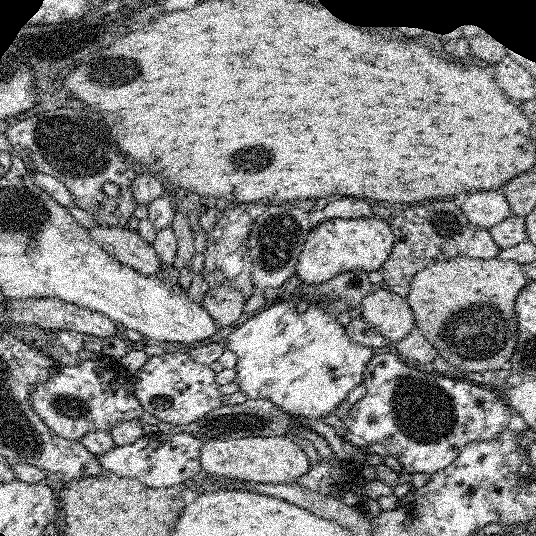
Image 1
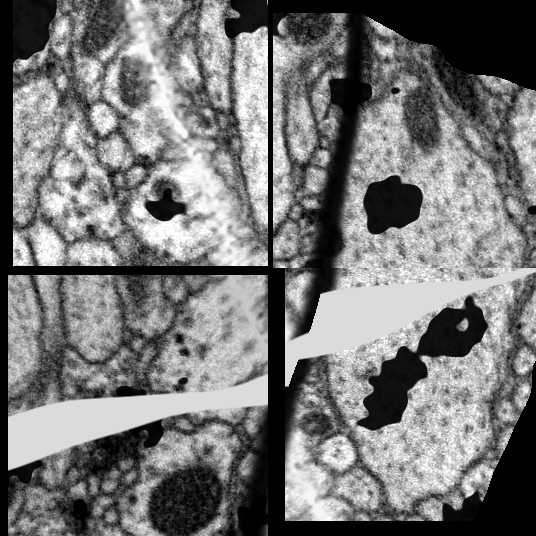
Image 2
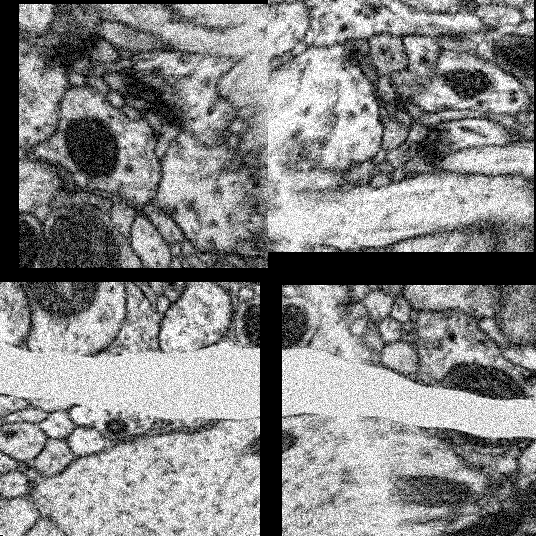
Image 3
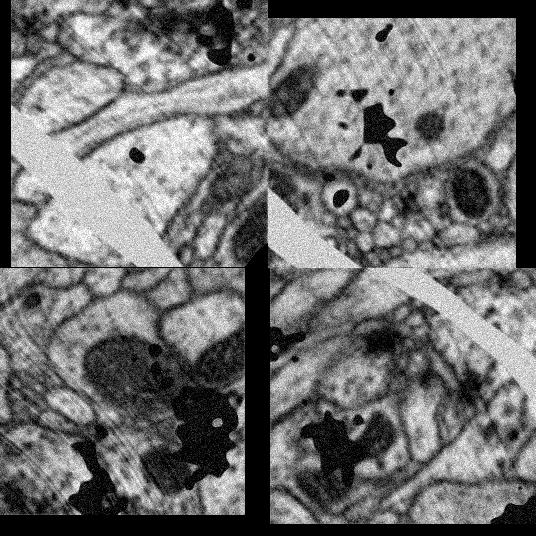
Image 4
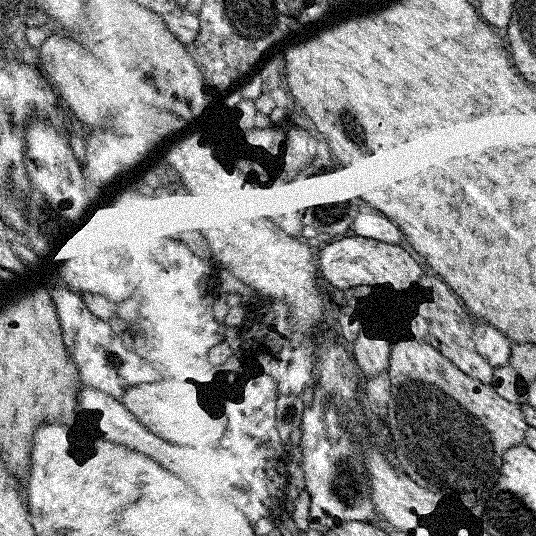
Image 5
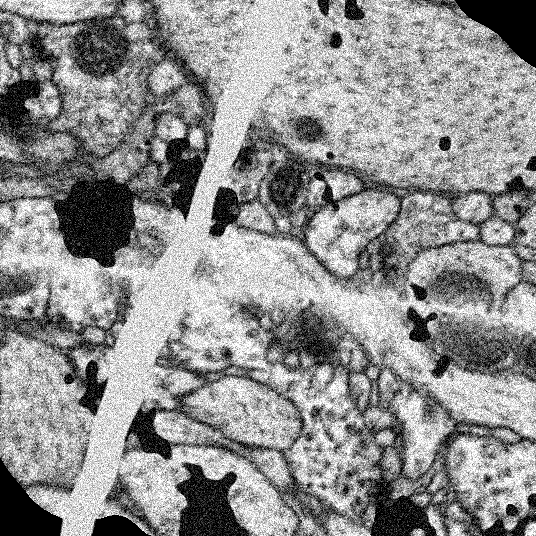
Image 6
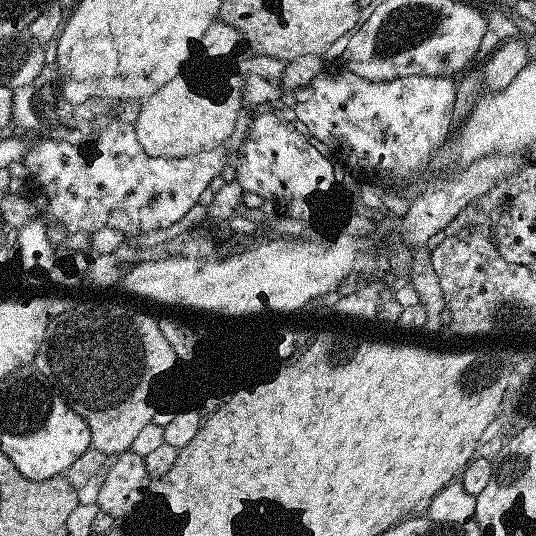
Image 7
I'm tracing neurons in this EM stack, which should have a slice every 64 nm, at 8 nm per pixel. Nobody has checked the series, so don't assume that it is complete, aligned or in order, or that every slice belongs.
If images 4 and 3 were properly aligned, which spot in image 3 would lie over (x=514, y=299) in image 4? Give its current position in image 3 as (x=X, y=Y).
(x=299, y=129)

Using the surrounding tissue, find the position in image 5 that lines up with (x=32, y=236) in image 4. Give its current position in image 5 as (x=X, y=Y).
(x=45, y=445)

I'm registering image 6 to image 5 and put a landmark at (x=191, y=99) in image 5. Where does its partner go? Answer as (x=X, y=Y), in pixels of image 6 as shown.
(x=85, y=155)

